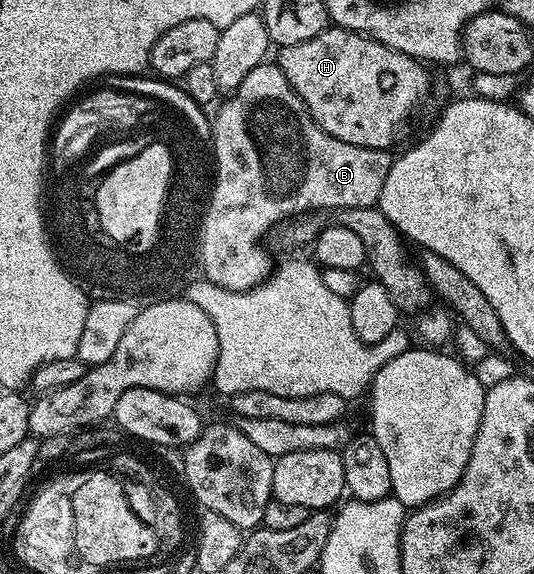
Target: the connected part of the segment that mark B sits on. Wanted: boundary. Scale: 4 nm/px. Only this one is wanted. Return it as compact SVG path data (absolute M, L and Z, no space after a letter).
M265 60L260 62L258 68L253 68L246 76L246 80L242 80L242 84L238 84L238 88L231 91L219 103L219 106L220 111L217 112L216 118L214 116L214 121L211 123L212 142L217 154L217 176L220 177L220 180L219 189L216 190L215 202L212 202L211 213L208 215L207 230L204 235L204 258L207 263L204 278L207 281L218 284L227 290L249 290L259 286L268 279L269 274L274 269L274 261L272 262L271 256L264 251L264 246L260 243L267 236L268 229L271 226L273 228L279 227L285 220L294 218L298 214L335 212L337 210L349 210L355 206L376 206L379 203L382 184L386 184L386 172L390 165L389 151L362 148L358 144L346 144L342 140L330 136L330 132L323 130L312 119L306 104L298 96L298 92L294 92L290 80L286 80L286 76L280 71L279 65L275 61Z

